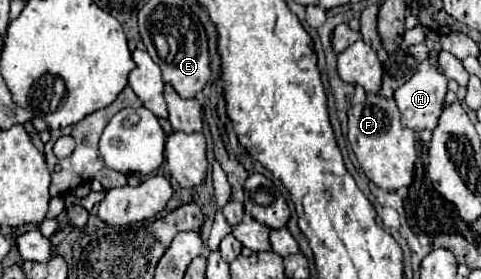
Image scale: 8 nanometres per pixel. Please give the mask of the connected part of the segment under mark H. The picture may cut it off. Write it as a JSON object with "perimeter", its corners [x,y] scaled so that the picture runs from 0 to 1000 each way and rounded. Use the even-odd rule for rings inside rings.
{"perimeter":[[[894,183],[890,211],[881,211],[861,269],[819,326],[819,362],[836,405],[836,448],[857,470],[881,470],[881,462],[902,462],[911,448],[911,419],[923,391],[923,348],[931,326],[931,283],[911,233],[911,183]]]}

